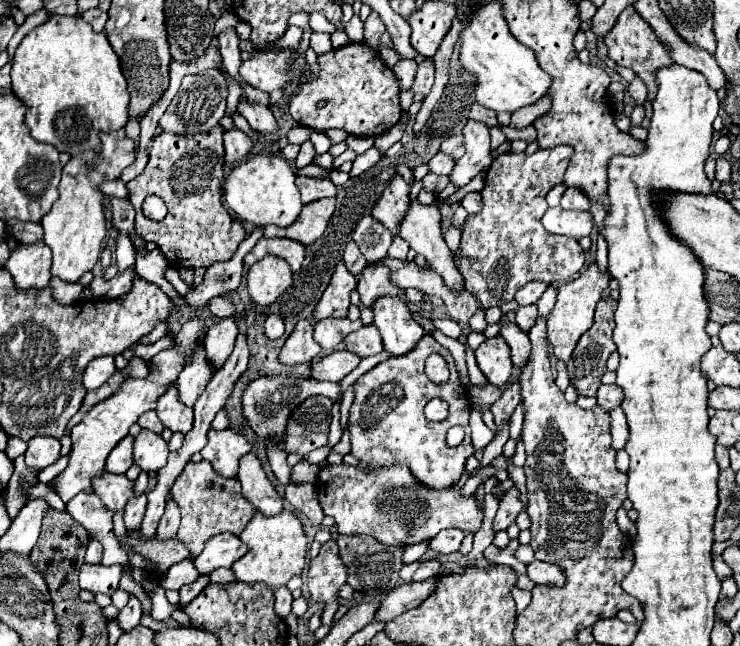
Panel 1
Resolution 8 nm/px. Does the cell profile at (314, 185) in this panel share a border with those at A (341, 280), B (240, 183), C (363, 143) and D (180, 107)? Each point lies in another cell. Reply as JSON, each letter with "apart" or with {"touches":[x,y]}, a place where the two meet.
{"A":"apart","B":{"touches":[298,190]},"C":"apart","D":"apart"}

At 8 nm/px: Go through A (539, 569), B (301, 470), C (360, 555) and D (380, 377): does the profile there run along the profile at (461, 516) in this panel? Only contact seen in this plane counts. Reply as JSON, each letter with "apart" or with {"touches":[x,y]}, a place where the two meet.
{"A":"apart","B":{"touches":[317,474]},"C":{"touches":[374,538]},"D":{"touches":[411,473]}}

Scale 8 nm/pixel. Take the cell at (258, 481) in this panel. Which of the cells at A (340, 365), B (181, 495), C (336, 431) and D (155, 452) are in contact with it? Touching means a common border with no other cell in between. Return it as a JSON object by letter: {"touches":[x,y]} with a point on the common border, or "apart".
{"A":"apart","B":{"touches":[243,494]},"C":"apart","D":"apart"}

